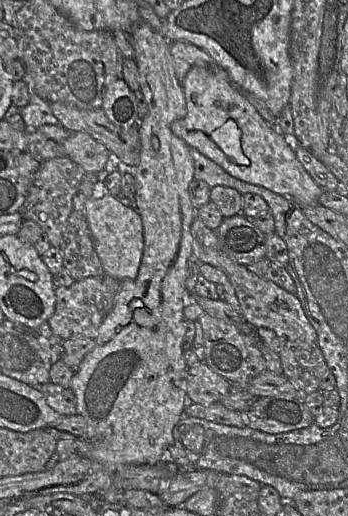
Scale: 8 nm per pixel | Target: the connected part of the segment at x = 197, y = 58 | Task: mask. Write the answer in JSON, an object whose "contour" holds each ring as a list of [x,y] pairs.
{"contour":[[[173,41],[170,43],[170,52],[176,77],[181,84],[188,71],[194,66],[204,67],[217,76],[230,80],[228,73],[209,54],[195,45],[183,41]]]}

